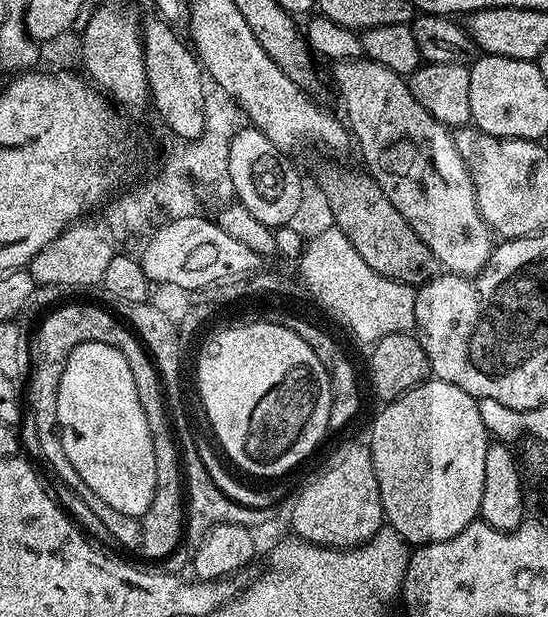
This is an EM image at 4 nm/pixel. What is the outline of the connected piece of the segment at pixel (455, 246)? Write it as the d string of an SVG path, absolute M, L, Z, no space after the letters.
M361 57L356 61L336 61L331 66L335 77L335 86L339 89L339 98L343 101L343 110L347 113L346 125L353 135L353 142L359 145L363 153L366 173L385 192L385 196L405 216L405 220L421 236L421 240L433 252L436 263L446 273L474 276L483 269L493 249L493 231L481 216L475 199L473 180L467 171L467 162L457 152L457 146L448 127L443 126L409 92L407 78L393 72L368 58Z

